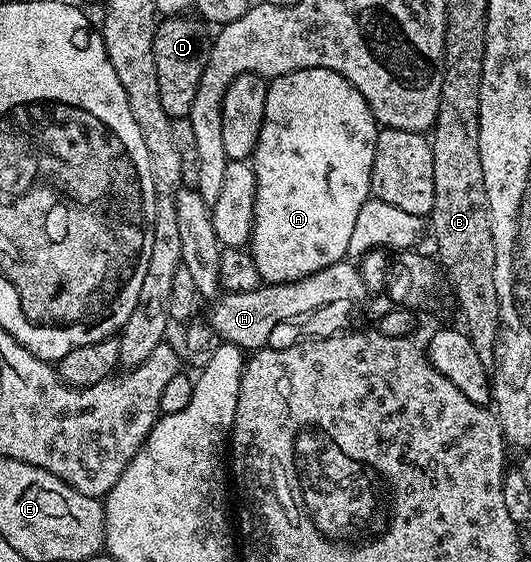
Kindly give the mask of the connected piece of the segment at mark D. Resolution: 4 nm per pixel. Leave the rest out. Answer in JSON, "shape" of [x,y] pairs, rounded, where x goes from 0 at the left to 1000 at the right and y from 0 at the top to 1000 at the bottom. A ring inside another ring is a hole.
{"shape":[[[315,32],[298,44],[292,60],[292,116],[296,117],[296,146],[303,167],[303,189],[311,203],[324,210],[358,208],[363,174],[371,167],[375,141],[401,77],[390,66],[392,44],[380,34],[345,36],[352,32]]]}

